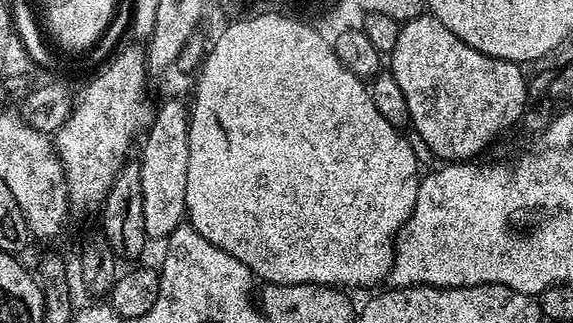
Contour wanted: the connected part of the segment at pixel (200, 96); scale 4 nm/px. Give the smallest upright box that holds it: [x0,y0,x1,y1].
[186,18,421,290]

